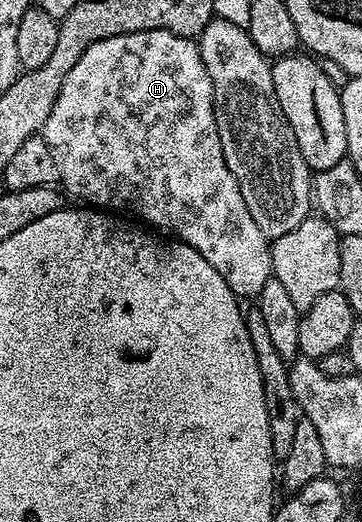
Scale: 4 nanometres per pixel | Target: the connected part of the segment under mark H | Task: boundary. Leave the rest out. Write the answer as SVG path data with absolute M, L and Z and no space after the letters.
M143 30L133 34L110 36L106 40L98 40L90 44L90 48L86 48L86 52L78 56L78 64L70 68L70 73L62 84L62 92L58 92L58 100L54 100L54 108L46 120L42 137L54 152L54 164L58 164L60 173L59 185L69 195L72 193L74 197L81 198L84 201L81 203L92 208L103 208L108 212L123 212L125 215L137 214L141 218L139 219L141 223L149 222L144 224L149 227L157 226L157 228L152 227L157 231L169 230L172 233L169 235L175 236L202 256L206 256L206 260L214 264L218 276L226 280L226 284L235 292L237 298L252 300L262 292L262 284L266 284L266 280L272 278L272 247L262 228L254 224L254 216L250 216L250 208L246 208L246 200L242 200L242 188L238 188L238 180L234 180L234 172L230 172L226 164L226 156L222 156L222 140L218 136L218 124L214 112L215 103L214 88L210 84L206 64L202 62L199 45L193 39L183 38L165 30Z

